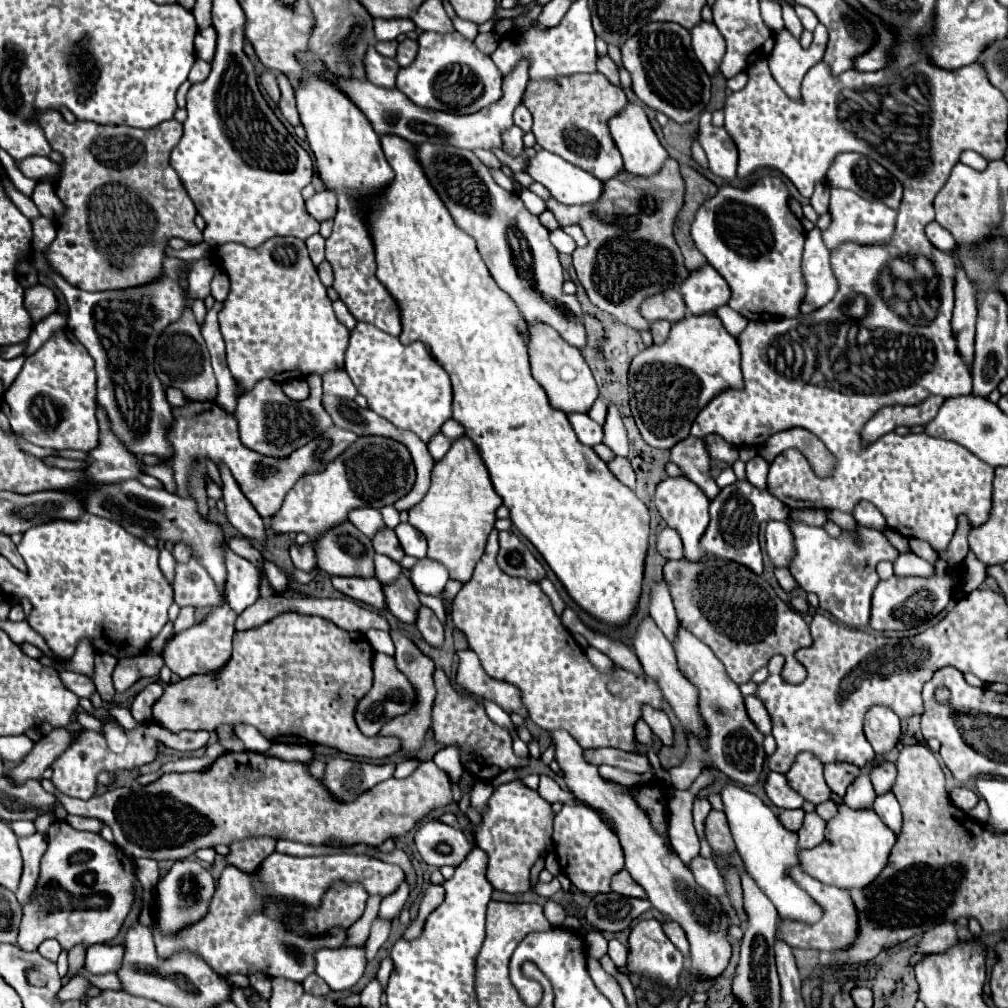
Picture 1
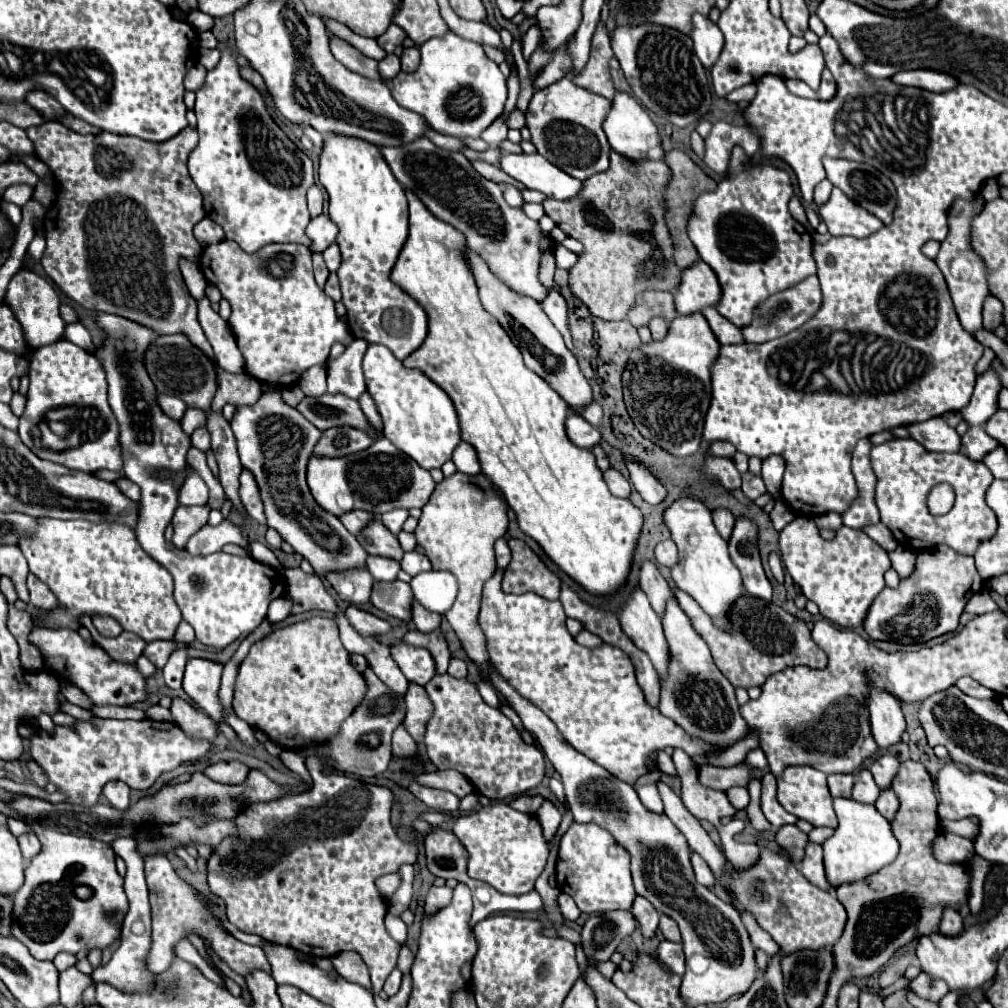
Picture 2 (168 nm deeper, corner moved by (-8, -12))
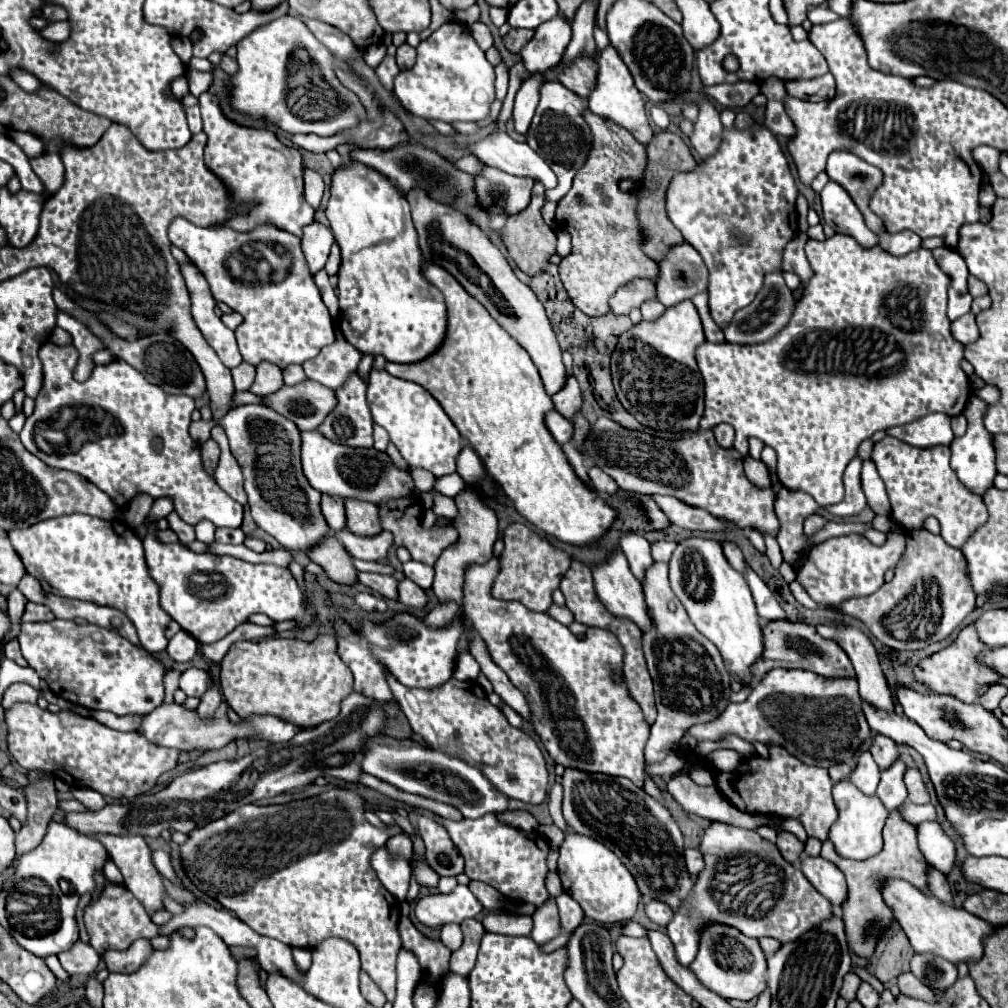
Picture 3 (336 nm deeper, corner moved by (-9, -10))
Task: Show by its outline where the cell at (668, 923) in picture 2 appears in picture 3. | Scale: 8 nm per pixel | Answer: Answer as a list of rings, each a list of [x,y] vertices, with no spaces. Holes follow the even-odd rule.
[[[651,900],[651,902],[645,904],[645,914],[647,914],[655,924],[659,924],[659,926],[663,926],[663,928],[665,928],[665,926],[673,920],[673,916],[675,916],[675,912],[673,912],[667,904],[655,902],[655,900]]]

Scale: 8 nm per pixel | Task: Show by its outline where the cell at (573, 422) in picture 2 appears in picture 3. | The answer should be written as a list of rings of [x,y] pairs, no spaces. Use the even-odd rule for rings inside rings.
[[[557,410],[549,412],[545,416],[545,422],[549,424],[549,432],[553,434],[553,438],[561,444],[567,444],[573,440],[573,422],[563,418],[561,414],[557,414]]]

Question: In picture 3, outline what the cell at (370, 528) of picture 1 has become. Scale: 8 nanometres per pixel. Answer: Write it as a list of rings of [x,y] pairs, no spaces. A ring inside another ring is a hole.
[[[323,496],[321,500],[321,510],[325,512],[325,520],[329,526],[333,526],[335,532],[347,528],[347,516],[345,516],[345,502],[341,498],[329,498]]]

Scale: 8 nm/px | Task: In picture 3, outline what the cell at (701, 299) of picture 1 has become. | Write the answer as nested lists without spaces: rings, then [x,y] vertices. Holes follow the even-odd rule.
[[[679,244],[671,248],[667,258],[659,264],[661,274],[657,280],[657,298],[667,308],[707,290],[707,266],[693,246]]]

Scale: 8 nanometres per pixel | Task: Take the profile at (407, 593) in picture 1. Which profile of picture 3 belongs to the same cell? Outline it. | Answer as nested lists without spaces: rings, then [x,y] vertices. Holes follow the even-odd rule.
[[[359,572],[359,582],[371,588],[373,592],[381,594],[383,598],[397,600],[397,586],[399,582],[393,576],[383,576],[383,574],[371,574],[371,572]]]

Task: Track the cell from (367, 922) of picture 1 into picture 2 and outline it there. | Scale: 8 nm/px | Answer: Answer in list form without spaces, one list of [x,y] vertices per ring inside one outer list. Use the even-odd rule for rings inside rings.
[[[342,952],[330,958],[336,972],[340,972],[342,978],[346,978],[348,982],[356,982],[364,988],[368,988],[372,992],[372,984],[370,984],[370,974],[368,968],[364,964],[364,960],[360,956],[356,956],[354,952]]]

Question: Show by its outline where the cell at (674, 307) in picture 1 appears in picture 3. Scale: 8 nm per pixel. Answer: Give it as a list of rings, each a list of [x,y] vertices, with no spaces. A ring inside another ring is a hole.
[[[633,280],[629,282],[629,286],[623,286],[621,290],[617,290],[617,294],[609,300],[609,306],[615,314],[627,316],[633,308],[641,308],[643,302],[655,300],[655,298],[657,298],[657,292],[655,292],[653,280]]]

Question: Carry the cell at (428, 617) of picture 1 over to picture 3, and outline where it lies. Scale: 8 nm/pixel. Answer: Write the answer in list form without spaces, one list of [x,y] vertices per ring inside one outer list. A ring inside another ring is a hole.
[[[403,580],[399,582],[399,600],[409,606],[409,608],[425,608],[427,606],[427,594],[423,588],[419,588],[415,582],[411,580]]]

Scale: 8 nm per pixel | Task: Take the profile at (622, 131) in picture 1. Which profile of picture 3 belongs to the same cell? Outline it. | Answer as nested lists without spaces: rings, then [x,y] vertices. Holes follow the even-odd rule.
[[[607,46],[599,60],[599,74],[597,74],[597,88],[593,90],[593,94],[589,94],[589,110],[609,122],[615,122],[617,126],[625,128],[627,132],[631,132],[631,136],[641,142],[641,144],[649,144],[653,140],[653,128],[649,126],[647,114],[645,114],[645,102],[641,92],[635,90],[633,78],[627,70],[627,66],[623,64],[623,60],[619,58],[619,54],[615,52],[613,46]]]

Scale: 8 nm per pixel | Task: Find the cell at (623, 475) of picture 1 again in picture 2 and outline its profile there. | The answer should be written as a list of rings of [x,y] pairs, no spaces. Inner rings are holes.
[[[610,468],[610,470],[606,470],[602,476],[604,476],[604,482],[608,484],[608,488],[610,488],[610,492],[612,492],[614,496],[618,496],[618,498],[628,498],[628,496],[630,496],[632,484],[630,484],[618,470]]]

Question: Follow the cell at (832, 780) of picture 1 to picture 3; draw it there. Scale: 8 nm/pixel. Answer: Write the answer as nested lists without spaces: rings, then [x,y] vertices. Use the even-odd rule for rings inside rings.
[[[837,764],[837,766],[829,768],[829,776],[835,784],[841,782],[841,780],[847,780],[851,776],[851,772],[853,772],[853,768],[849,764]]]

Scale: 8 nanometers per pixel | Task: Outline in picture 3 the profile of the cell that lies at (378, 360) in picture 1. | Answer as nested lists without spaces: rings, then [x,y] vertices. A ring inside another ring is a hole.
[[[379,354],[375,356],[371,368],[367,402],[373,414],[373,422],[377,422],[389,432],[389,440],[397,446],[397,450],[411,468],[423,468],[433,472],[435,476],[445,476],[455,472],[457,454],[465,444],[459,430],[449,420],[441,404],[423,386],[391,376],[385,370],[385,364],[387,364],[385,356]]]

